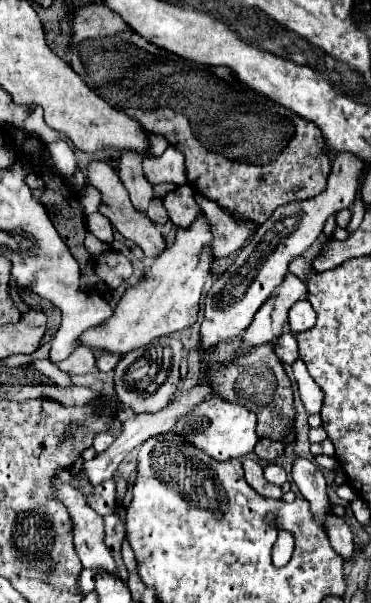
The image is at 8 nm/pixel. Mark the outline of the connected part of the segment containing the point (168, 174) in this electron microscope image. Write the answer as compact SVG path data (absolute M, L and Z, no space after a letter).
M168 146L162 156L146 156L144 158L144 176L150 184L172 182L176 186L186 184L186 170L184 170L184 156L174 146Z

